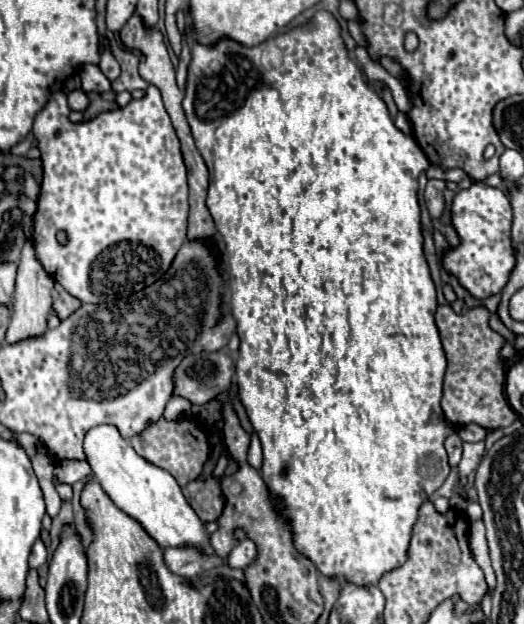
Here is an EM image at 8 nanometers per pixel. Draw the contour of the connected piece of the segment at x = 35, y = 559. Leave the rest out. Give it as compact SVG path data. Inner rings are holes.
M37 539L33 543L33 549L31 549L31 555L29 555L29 565L33 569L37 569L39 565L43 565L47 561L47 549L45 549L45 543L41 539Z

